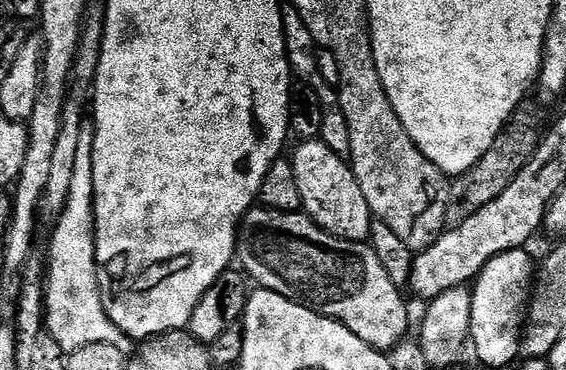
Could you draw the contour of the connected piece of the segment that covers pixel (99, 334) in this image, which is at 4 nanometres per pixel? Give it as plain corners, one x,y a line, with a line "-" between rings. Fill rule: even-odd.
86,123
83,127
83,135
79,135
79,152
75,155
75,175
71,178
71,191
67,191
67,203
63,207
63,211
58,215
52,229
53,238
49,241
49,265
47,261
47,280
45,282
45,329
47,333
53,337
55,343
57,343
59,347
64,349
66,354
74,353
77,349
82,349
83,347
94,345
95,343
114,345
115,347
119,347
119,351
132,354
135,349
134,342
123,331
119,331
119,327
115,327
115,323
111,323
111,319
103,307
101,288
97,282
97,242
95,240
97,223
95,221
95,215
93,214
93,135
92,126
90,124

